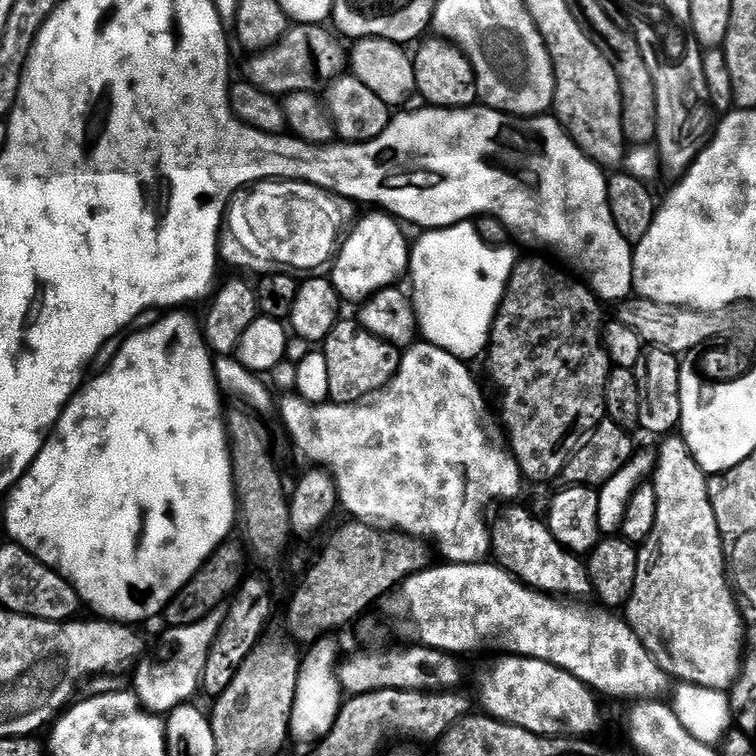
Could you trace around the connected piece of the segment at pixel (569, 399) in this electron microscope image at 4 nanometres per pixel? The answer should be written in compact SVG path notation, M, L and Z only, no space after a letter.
M540 254L532 255L536 256L516 261L500 311L492 323L492 339L488 342L486 361L488 376L500 395L498 420L506 433L506 443L516 457L521 477L525 481L544 484L555 476L556 479L563 477L564 468L576 449L606 419L610 408L607 384L614 365L612 355L608 353L605 305L600 297L583 279L577 278L559 263Z

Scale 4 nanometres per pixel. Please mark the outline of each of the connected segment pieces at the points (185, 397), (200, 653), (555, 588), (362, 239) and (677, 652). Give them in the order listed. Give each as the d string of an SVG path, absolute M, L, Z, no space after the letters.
M172 310L157 324L136 332L120 348L120 353L112 360L112 365L101 376L87 381L72 401L64 407L60 421L56 423L44 442L44 449L28 469L28 473L7 493L6 524L8 536L34 558L41 560L50 570L54 570L80 595L81 601L93 608L97 617L114 620L129 626L140 626L143 620L159 617L168 603L183 593L200 568L217 548L229 539L232 527L238 524L236 484L232 480L232 454L226 427L226 408L220 405L221 389L218 387L214 356L210 351L201 321L187 316L187 311Z
M201 618L197 623L190 626L171 627L167 629L166 638L177 646L176 651L170 660L162 660L152 664L139 663L135 669L134 684L135 691L140 694L148 692L146 696L146 706L149 711L157 714L168 714L184 703L189 703L196 692L199 693L203 683L206 662L209 661L209 654L216 643L220 630L206 628L206 624Z
M514 506L502 520L499 526L493 529L493 551L495 563L499 564L515 576L521 584L536 589L537 592L546 592L549 596L568 598L564 596L584 596L592 592L592 579L588 577L588 569L585 561L577 553L568 551L554 538L554 534L548 529L547 523L536 516L531 516L524 508Z
M379 214L380 216L364 216L350 231L343 237L338 251L334 257L334 263L331 265L332 273L330 279L335 286L336 292L341 301L358 300L357 302L367 301L369 297L384 288L393 287L397 283L399 276L409 271L410 268L410 240L404 237L405 229L401 221L397 220L391 214Z
M669 435L663 442L656 453L654 471L658 518L654 530L638 548L638 574L626 605L626 619L634 634L648 647L648 653L673 681L722 692L731 689L740 677L746 651L746 620L741 605L740 608L736 605L737 597L726 571L724 540L708 493L709 477L698 466L683 435Z

